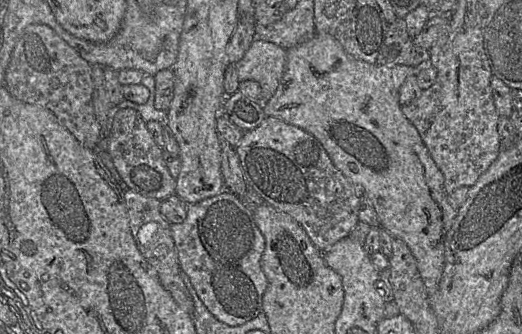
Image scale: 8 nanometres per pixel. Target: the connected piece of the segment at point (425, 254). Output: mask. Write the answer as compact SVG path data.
M315 34L310 40L287 49L286 56L286 66L282 79L274 95L264 104L266 116L278 117L287 123L298 126L319 140L327 151L334 166L355 186L359 187L365 197L373 205L379 219L380 228L387 230L394 239L401 239L409 247L416 259L419 273L430 297L436 292L443 274L445 262L445 237L453 224L457 212L448 202L448 195L444 190L444 178L442 173L431 158L417 129L405 117L399 104L400 87L408 76L413 74L417 75L418 68L406 65L384 66L375 63L367 63L346 53L341 44L328 34Z

